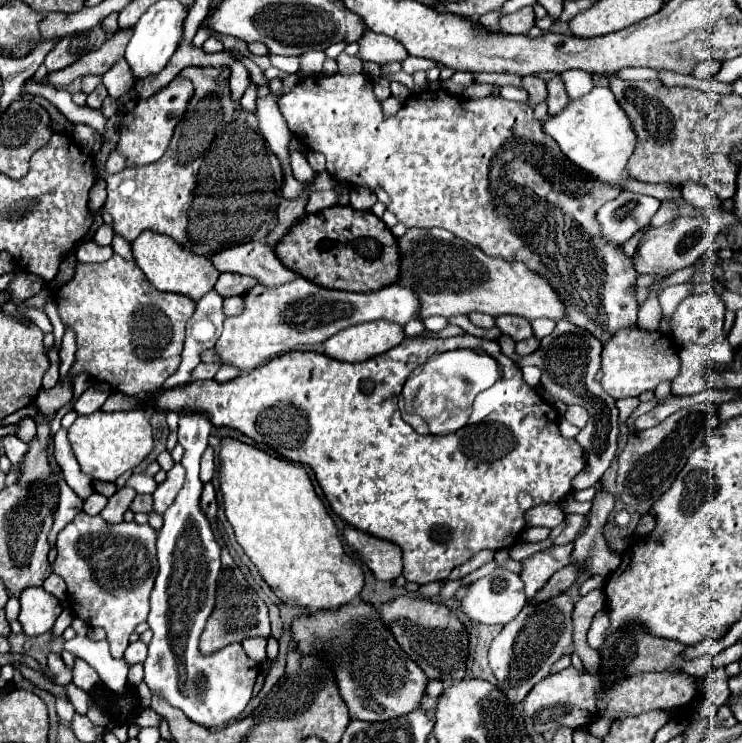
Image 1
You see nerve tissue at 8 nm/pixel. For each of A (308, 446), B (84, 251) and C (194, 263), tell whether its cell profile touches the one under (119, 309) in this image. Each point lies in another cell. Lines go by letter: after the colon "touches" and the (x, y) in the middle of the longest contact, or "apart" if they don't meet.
A: touches (151, 392)
B: touches (98, 262)
C: touches (159, 289)

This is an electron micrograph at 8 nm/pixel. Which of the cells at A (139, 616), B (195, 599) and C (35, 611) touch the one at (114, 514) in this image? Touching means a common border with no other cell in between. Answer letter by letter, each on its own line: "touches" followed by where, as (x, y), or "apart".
A: touches (106, 520)
B: apart
C: apart

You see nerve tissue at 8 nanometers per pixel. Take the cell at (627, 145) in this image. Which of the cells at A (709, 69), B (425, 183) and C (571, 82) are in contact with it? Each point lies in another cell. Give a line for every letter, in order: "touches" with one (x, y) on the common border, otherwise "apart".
A: apart
B: touches (572, 162)
C: touches (582, 96)

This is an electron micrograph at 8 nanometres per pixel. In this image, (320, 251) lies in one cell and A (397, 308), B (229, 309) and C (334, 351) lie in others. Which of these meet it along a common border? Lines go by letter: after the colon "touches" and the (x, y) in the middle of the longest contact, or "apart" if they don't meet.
A: touches (341, 289)
B: apart
C: apart

